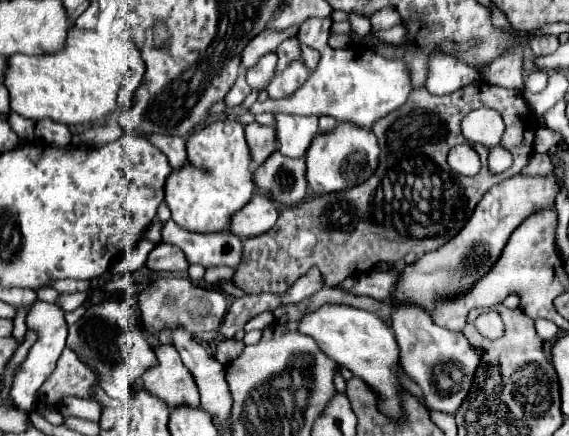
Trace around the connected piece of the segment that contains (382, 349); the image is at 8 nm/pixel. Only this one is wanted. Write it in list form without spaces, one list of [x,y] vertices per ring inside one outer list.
[[[324,304],[300,318],[298,332],[314,338],[322,352],[326,352],[326,356],[330,356],[338,364],[344,364],[356,376],[366,380],[366,384],[370,384],[378,392],[382,412],[386,412],[390,418],[402,416],[402,410],[398,406],[398,392],[402,390],[402,386],[396,378],[400,374],[398,344],[392,328],[386,322],[362,308],[348,304]]]

